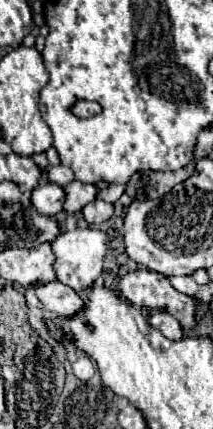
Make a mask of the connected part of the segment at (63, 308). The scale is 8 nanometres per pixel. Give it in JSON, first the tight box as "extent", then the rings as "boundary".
{"extent":[29,280,85,318],"boundary":[[[59,280],[35,282],[29,288],[35,292],[39,302],[43,304],[43,308],[47,308],[49,312],[55,312],[59,316],[71,318],[73,314],[77,314],[77,312],[81,312],[85,308],[83,298],[73,288],[61,284]]]}

